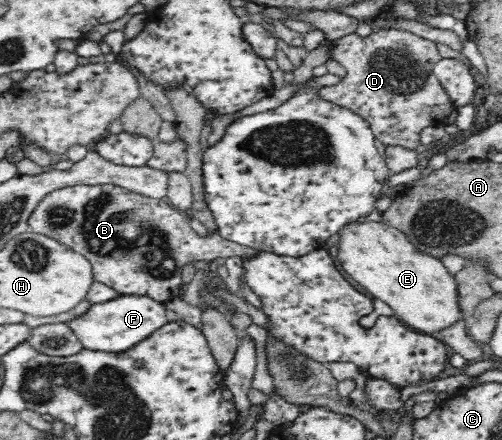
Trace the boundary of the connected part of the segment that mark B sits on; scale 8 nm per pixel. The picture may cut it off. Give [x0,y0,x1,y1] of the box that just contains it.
[29,185,263,304]

